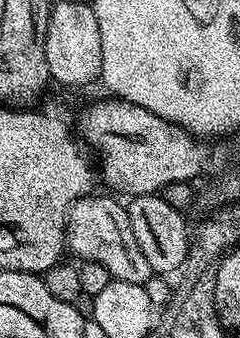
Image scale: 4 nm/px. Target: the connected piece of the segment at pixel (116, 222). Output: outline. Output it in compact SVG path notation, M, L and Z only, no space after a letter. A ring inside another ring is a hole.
M92 192L78 198L68 210L66 249L70 253L72 250L76 254L76 259L105 264L114 281L144 285L153 275L136 237L133 236L126 205L122 201L119 203L117 199L106 198L99 193Z

